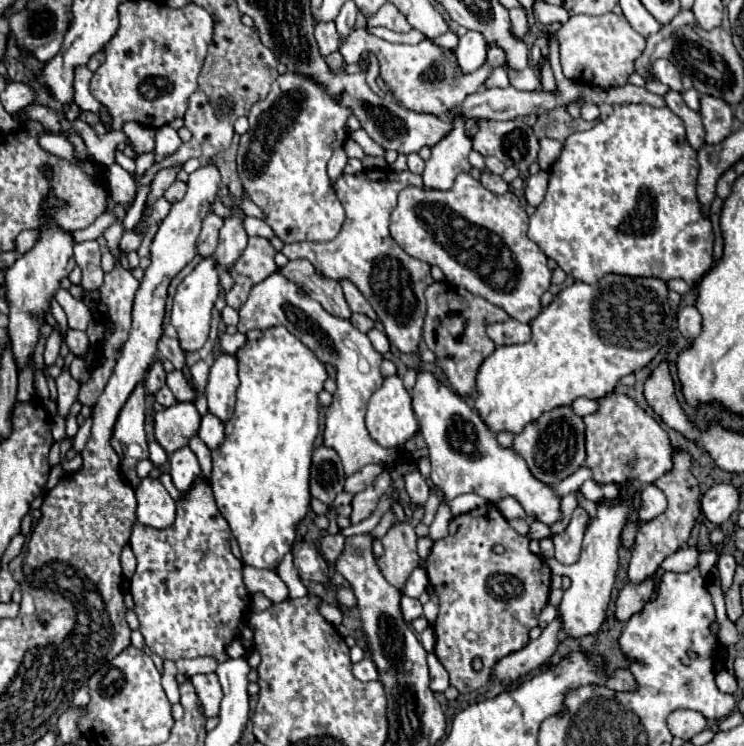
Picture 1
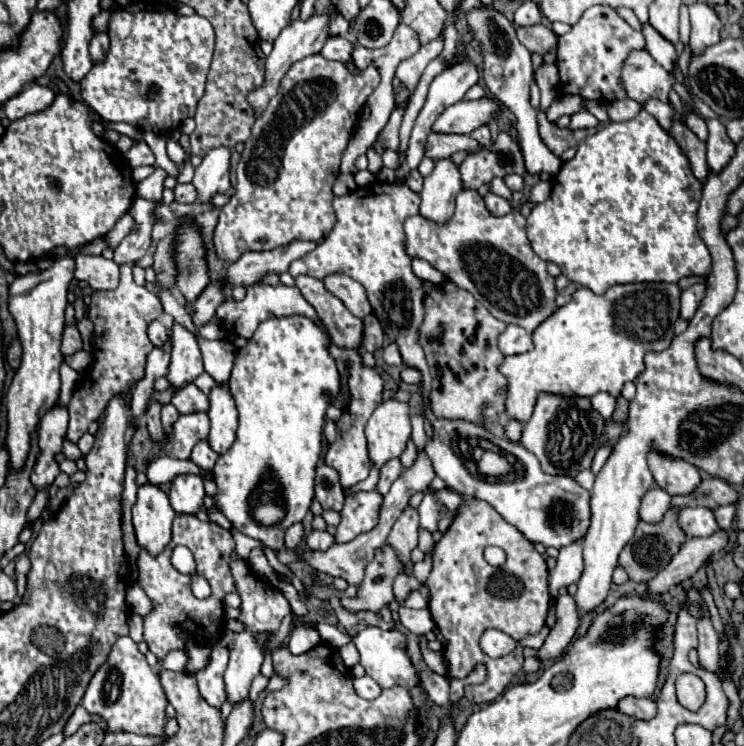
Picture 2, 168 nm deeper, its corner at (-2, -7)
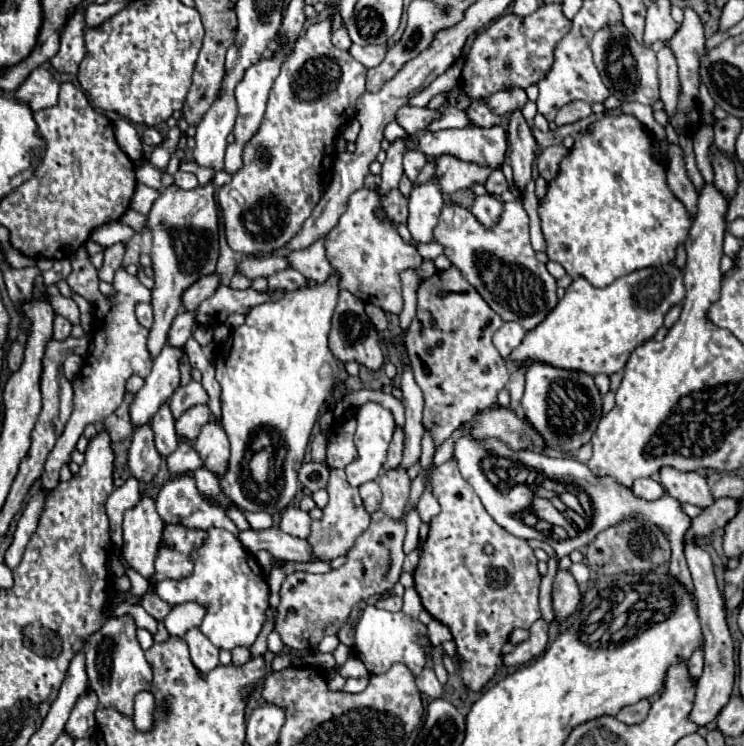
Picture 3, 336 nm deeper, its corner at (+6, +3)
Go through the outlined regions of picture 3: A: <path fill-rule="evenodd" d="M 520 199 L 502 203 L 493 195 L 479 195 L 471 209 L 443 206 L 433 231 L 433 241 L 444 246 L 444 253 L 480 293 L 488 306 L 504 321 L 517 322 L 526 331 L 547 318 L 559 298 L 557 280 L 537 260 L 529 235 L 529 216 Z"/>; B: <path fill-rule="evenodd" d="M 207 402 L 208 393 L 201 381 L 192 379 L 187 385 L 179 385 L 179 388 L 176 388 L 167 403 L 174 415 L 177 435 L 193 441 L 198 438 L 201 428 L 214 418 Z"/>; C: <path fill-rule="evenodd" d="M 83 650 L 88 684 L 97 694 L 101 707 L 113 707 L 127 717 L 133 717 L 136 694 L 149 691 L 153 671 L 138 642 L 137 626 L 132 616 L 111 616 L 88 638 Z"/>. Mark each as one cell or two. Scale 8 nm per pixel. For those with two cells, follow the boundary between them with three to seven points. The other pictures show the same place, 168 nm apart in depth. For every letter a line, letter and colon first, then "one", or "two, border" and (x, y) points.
A: two, border (503, 203), (498, 221), (490, 228), (478, 221), (471, 214), (471, 209)
B: two, border (206, 405), (201, 403), (192, 405), (175, 420)
C: one

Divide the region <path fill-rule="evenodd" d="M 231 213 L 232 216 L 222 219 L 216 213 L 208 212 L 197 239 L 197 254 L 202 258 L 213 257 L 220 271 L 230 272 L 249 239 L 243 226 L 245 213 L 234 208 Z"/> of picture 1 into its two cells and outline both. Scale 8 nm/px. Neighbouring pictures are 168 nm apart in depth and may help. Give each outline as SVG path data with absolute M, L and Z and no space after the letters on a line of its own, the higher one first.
M231 208L231 213L232 216L224 219L219 233L218 247L213 256L220 271L230 272L231 266L238 262L239 254L242 254L247 247L249 239L243 226L245 213L234 208Z
M208 212L204 217L201 232L197 239L197 254L202 258L213 257L219 242L219 233L223 227L224 218L216 213Z

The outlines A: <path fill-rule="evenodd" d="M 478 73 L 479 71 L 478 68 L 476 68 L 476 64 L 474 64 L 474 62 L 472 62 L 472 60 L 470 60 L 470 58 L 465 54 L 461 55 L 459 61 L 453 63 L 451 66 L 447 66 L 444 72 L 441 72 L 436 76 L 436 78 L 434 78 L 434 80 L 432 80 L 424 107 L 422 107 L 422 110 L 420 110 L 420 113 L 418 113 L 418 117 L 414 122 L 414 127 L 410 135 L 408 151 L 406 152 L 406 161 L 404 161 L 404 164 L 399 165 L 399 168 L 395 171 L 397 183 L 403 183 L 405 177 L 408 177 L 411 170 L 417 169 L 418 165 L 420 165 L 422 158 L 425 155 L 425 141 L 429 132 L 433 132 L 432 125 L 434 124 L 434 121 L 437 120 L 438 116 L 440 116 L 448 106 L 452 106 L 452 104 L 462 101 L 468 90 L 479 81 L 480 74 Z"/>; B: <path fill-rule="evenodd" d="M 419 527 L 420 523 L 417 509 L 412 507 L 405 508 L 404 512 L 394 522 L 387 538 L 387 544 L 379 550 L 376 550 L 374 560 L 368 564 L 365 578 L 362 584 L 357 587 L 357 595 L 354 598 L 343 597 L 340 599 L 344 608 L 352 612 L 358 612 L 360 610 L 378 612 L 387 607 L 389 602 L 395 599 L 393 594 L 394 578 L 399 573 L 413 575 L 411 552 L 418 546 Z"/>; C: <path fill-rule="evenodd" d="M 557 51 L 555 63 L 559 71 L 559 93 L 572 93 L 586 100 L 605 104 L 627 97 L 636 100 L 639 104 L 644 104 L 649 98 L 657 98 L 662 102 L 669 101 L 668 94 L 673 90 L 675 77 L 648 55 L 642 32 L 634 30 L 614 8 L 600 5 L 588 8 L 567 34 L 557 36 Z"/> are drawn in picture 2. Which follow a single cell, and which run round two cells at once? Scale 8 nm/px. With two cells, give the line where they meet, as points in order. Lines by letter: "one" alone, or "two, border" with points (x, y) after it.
A: one
B: two, border (387, 542), (400, 562), (403, 572)
C: two, border (644, 49), (633, 50), (623, 63), (620, 76), (627, 96)

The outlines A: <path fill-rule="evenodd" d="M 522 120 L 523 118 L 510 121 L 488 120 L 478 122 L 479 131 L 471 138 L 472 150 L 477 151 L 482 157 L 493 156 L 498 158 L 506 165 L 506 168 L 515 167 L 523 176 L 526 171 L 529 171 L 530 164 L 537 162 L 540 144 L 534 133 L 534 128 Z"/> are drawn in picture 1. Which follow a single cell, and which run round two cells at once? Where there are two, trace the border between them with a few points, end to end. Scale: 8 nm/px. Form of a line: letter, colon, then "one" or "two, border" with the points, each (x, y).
A: one

